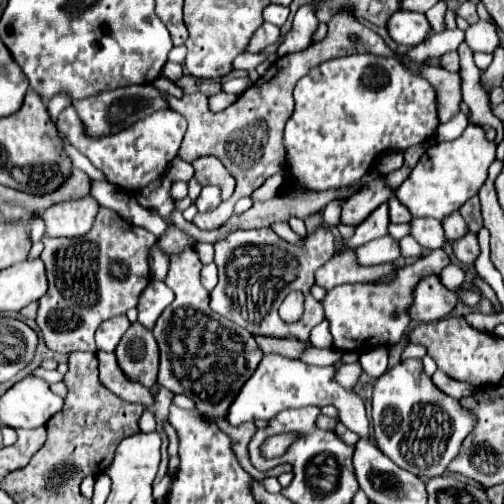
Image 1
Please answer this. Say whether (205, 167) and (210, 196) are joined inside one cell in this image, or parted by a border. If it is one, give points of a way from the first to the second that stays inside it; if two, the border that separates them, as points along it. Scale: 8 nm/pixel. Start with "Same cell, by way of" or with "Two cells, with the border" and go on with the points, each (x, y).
Two cells, with the border (203, 187), (207, 185), (219, 186), (219, 189), (221, 189), (221, 199), (223, 201)

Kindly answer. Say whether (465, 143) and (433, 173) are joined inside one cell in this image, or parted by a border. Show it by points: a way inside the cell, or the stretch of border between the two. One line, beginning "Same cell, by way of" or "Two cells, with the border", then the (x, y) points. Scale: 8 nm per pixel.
Same cell, by way of (452, 163)

